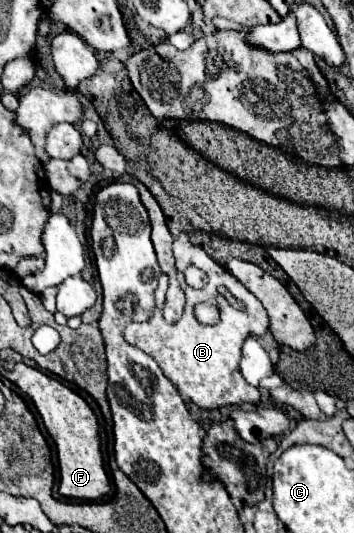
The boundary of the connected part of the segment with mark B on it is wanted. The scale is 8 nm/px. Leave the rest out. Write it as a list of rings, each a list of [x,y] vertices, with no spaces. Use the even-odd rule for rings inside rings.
[[[180,232],[174,238],[174,258],[176,258],[176,268],[178,268],[178,280],[186,294],[186,308],[184,308],[182,318],[176,324],[168,324],[162,316],[166,288],[168,288],[168,276],[162,274],[160,284],[156,288],[154,316],[142,324],[128,324],[124,330],[124,340],[128,344],[140,348],[148,356],[152,356],[158,362],[158,366],[164,370],[164,374],[176,384],[180,394],[184,398],[190,398],[194,404],[198,404],[204,410],[240,406],[242,402],[258,404],[261,398],[260,391],[244,380],[244,376],[240,374],[240,368],[238,368],[238,360],[240,360],[240,348],[248,336],[270,334],[270,320],[268,320],[266,308],[260,304],[260,300],[256,300],[256,296],[252,292],[248,292],[248,288],[236,276],[232,276],[224,266],[214,262],[200,246],[192,244],[190,236],[186,232]],[[188,266],[202,268],[208,274],[210,286],[204,286],[200,290],[188,286],[184,280],[184,270]],[[220,286],[224,286],[232,294],[236,304],[240,304],[240,306],[234,306],[232,300],[220,298],[218,296]],[[202,300],[204,302],[226,302],[226,318],[222,318],[220,322],[216,322],[212,326],[198,322],[194,316],[194,306],[196,306],[196,302],[202,302]]]

